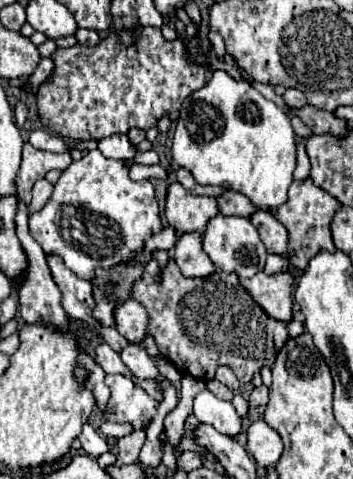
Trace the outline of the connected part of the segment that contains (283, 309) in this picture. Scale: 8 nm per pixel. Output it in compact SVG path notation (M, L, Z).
M259 271L251 279L241 279L241 285L263 307L263 311L267 311L269 317L285 321L285 323L291 321L291 317L293 317L293 313L291 313L293 277L289 273L265 275L263 271Z

